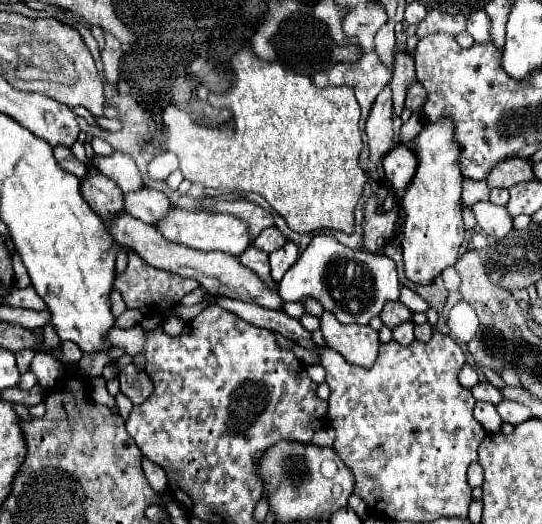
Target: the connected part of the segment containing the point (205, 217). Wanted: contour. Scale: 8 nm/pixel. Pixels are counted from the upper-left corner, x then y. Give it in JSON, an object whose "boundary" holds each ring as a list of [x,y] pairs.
{"boundary":[[[172,208],[166,220],[158,222],[158,228],[170,242],[178,242],[196,250],[218,250],[226,252],[230,256],[240,256],[250,244],[252,244],[252,234],[246,222],[238,220],[236,216],[230,214],[210,214],[204,210],[182,210],[182,208]]]}

